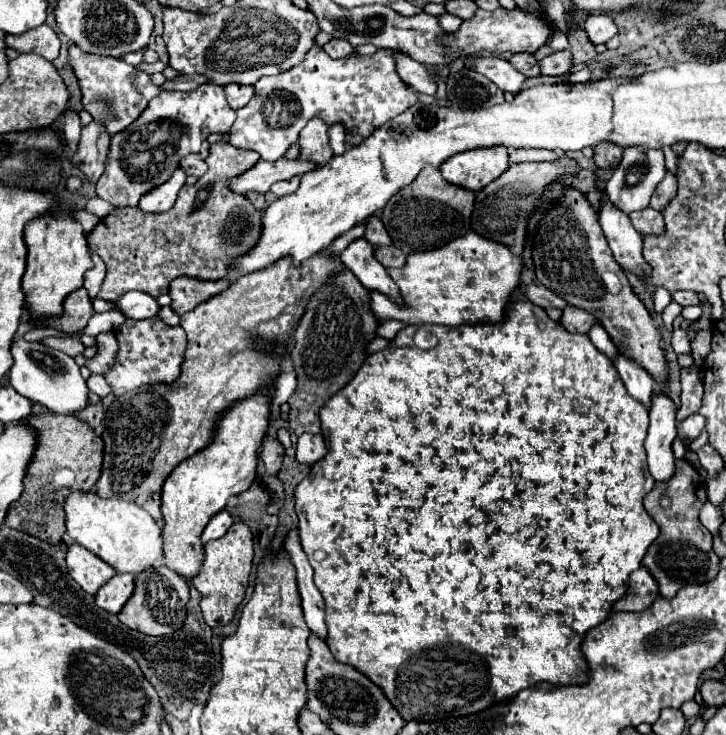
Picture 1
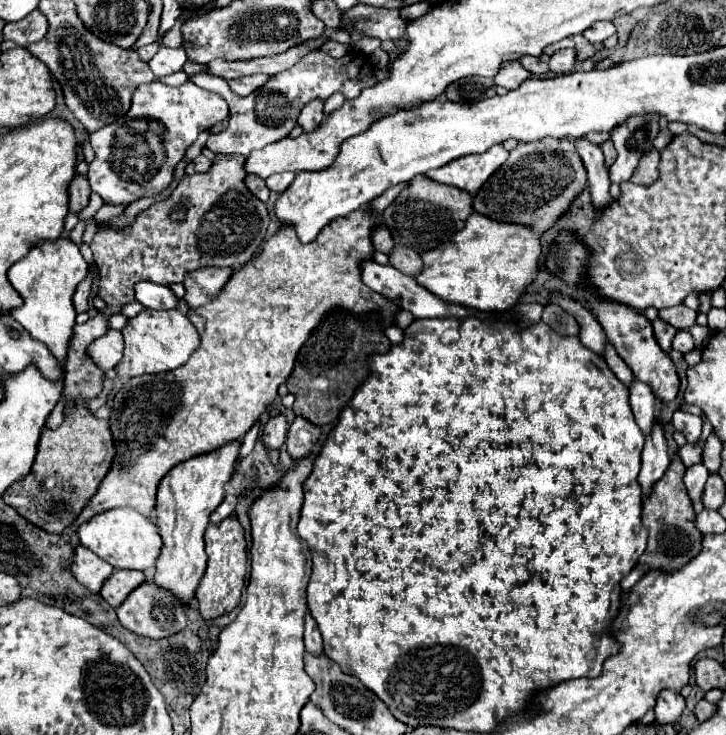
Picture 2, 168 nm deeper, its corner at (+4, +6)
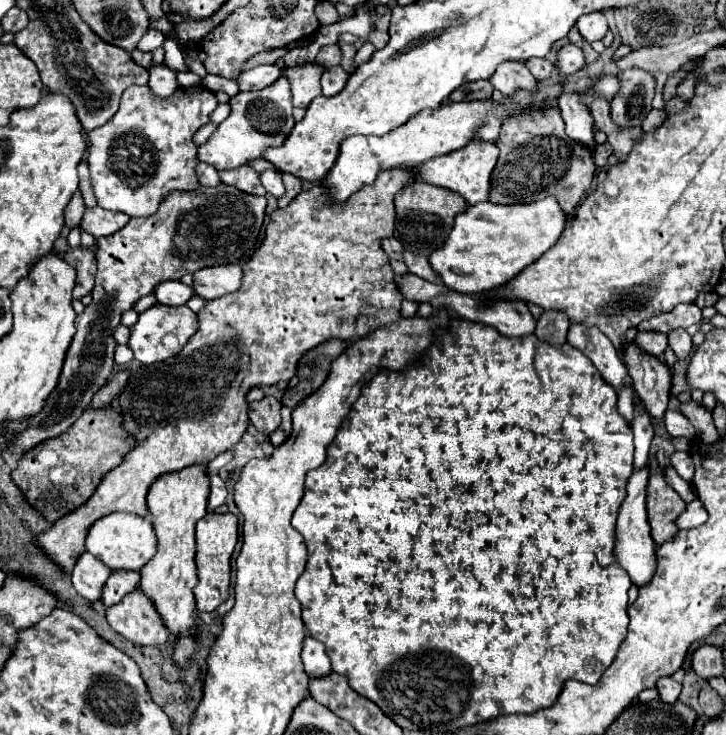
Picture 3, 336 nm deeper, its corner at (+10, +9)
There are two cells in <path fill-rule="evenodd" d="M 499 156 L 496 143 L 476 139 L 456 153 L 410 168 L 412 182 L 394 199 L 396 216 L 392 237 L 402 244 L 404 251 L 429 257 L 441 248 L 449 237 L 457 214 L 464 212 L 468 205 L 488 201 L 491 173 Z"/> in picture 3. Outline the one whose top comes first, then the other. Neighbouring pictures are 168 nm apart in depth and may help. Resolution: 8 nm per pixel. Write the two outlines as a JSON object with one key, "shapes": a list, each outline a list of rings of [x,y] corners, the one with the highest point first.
{"shapes":[[[[476,139],[456,153],[445,154],[445,157],[435,158],[410,168],[410,177],[412,180],[427,182],[457,192],[465,198],[468,205],[477,204],[477,202],[488,201],[491,173],[499,156],[500,150],[496,143]]],[[[412,180],[403,187],[395,196],[394,205],[396,216],[392,237],[402,244],[404,251],[414,251],[425,257],[445,244],[455,217],[468,207],[465,198],[457,192],[419,180]]]]}

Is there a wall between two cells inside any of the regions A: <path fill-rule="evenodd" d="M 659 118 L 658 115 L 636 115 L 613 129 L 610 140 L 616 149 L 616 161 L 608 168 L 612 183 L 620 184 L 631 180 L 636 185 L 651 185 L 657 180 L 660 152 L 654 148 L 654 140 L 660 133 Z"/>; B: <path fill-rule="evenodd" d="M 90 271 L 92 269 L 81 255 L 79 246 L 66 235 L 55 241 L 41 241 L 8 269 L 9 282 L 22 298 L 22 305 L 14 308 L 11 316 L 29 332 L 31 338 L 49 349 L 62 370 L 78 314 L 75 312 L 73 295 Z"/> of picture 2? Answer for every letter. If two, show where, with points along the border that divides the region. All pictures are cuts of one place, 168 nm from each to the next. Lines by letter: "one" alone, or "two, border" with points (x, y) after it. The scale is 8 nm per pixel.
A: two, border (653, 148), (638, 161), (630, 175), (630, 179)
B: one

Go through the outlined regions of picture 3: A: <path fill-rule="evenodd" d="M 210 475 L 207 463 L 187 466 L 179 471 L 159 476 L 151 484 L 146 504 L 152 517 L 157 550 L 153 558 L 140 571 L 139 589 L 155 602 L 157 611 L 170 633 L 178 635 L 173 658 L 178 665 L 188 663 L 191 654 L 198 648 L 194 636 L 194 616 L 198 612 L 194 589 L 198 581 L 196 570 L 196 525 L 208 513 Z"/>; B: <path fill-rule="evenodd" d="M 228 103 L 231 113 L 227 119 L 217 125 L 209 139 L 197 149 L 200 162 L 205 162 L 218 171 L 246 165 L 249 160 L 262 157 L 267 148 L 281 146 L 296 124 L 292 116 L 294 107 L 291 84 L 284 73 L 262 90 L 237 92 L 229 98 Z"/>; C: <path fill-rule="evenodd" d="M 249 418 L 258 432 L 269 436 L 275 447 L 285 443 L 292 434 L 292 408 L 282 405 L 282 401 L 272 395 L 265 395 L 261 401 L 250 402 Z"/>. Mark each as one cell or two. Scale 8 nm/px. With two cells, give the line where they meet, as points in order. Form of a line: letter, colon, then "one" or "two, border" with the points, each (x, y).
A: one
B: one
C: two, border (282, 405), (280, 423), (268, 435)

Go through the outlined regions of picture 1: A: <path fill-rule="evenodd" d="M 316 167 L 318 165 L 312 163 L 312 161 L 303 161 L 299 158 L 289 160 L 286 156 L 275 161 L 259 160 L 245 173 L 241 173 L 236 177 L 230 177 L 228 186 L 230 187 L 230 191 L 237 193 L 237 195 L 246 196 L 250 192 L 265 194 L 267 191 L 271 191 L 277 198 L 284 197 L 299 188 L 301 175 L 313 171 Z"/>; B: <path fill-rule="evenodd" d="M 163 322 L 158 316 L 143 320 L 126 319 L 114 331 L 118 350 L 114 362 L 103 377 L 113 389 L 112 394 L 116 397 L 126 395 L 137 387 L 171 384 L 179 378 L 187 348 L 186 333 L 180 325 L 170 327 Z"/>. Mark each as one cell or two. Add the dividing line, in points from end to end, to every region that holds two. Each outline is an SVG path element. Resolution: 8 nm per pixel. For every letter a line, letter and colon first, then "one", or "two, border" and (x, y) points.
A: two, border (299, 176), (295, 175), (278, 180), (270, 190)
B: one

